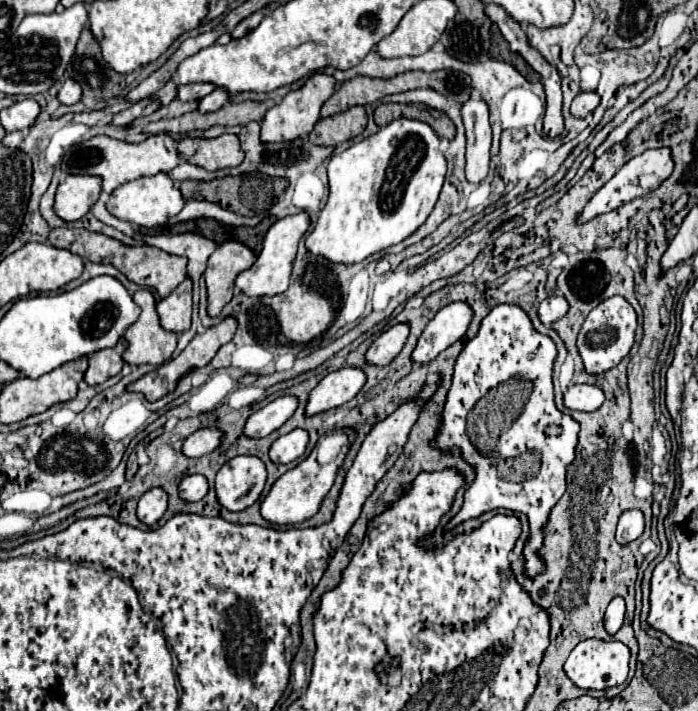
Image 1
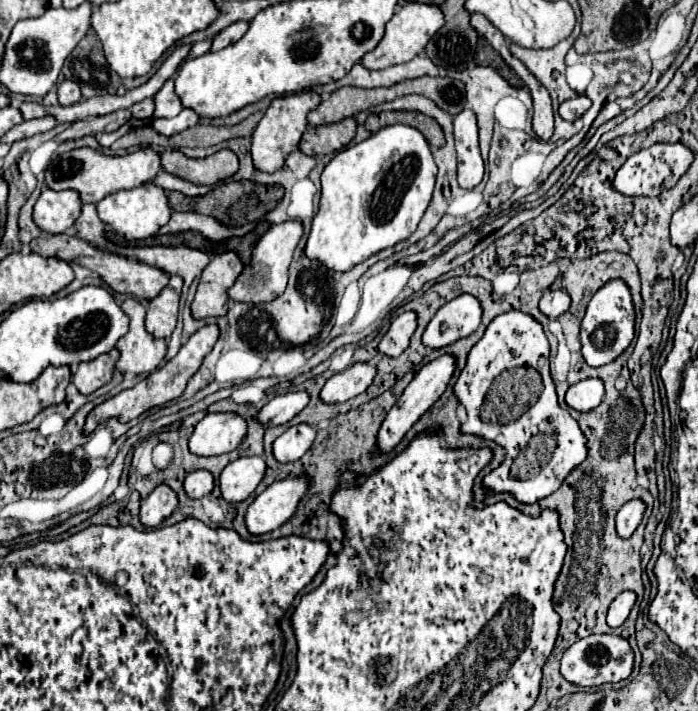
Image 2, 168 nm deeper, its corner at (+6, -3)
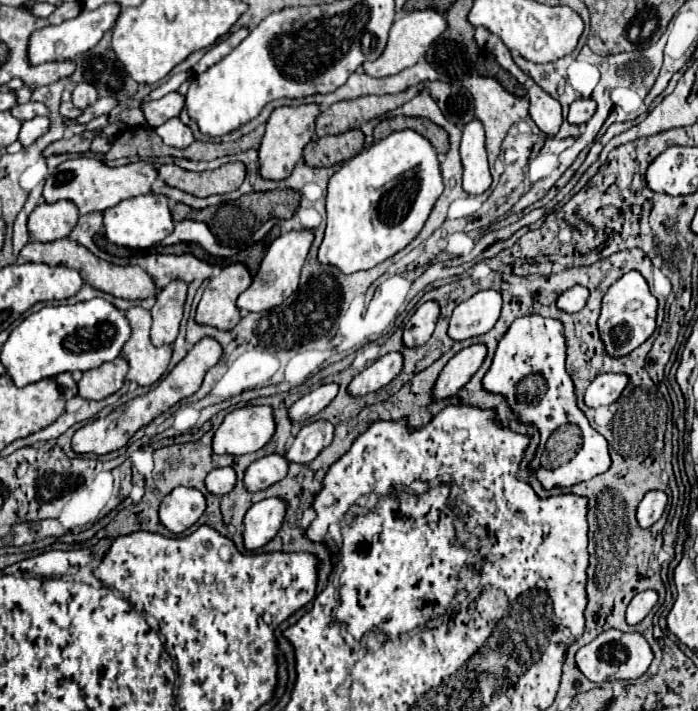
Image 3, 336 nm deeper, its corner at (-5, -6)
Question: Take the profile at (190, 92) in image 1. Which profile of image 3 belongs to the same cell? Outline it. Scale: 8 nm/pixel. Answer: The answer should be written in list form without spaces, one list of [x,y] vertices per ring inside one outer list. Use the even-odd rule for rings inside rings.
[[[173,91],[173,93],[165,95],[165,97],[161,97],[161,99],[143,101],[139,105],[139,109],[143,111],[143,115],[145,115],[145,119],[147,119],[147,123],[151,127],[159,127],[165,121],[177,117],[181,113],[183,105],[185,105],[185,97],[179,95],[177,91]]]

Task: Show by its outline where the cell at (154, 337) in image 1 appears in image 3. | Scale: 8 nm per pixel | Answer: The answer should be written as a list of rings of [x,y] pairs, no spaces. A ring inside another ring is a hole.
[[[131,307],[129,311],[125,311],[125,317],[131,325],[131,337],[123,345],[123,355],[129,363],[127,379],[135,381],[141,387],[151,387],[167,371],[167,365],[171,361],[171,347],[151,345],[151,313],[147,309]]]

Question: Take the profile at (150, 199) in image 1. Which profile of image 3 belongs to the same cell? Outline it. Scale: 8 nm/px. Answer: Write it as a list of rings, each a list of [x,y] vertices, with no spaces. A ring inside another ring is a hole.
[[[147,193],[133,199],[125,199],[115,207],[103,211],[103,225],[105,225],[105,237],[111,243],[127,249],[149,249],[153,245],[159,245],[173,231],[173,217],[169,213],[165,195]]]

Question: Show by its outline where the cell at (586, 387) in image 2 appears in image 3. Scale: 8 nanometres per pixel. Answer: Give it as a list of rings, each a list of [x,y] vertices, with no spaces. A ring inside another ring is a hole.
[[[603,373],[597,375],[595,381],[585,391],[585,403],[593,409],[601,405],[611,405],[619,399],[623,389],[627,387],[629,377],[625,373]]]

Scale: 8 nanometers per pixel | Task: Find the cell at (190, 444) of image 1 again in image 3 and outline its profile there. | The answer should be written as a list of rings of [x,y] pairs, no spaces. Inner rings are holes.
[[[247,405],[231,411],[213,437],[217,455],[245,455],[259,451],[275,433],[273,407]]]

